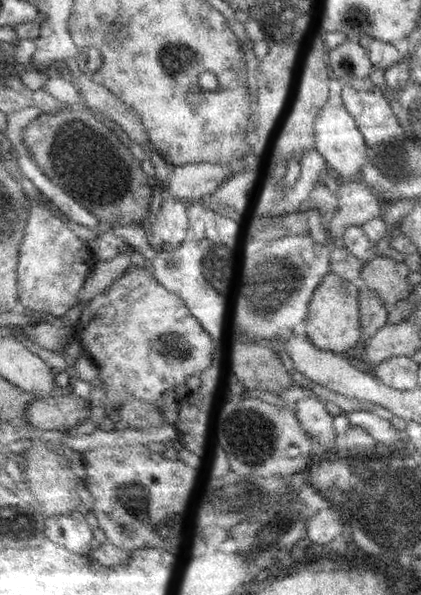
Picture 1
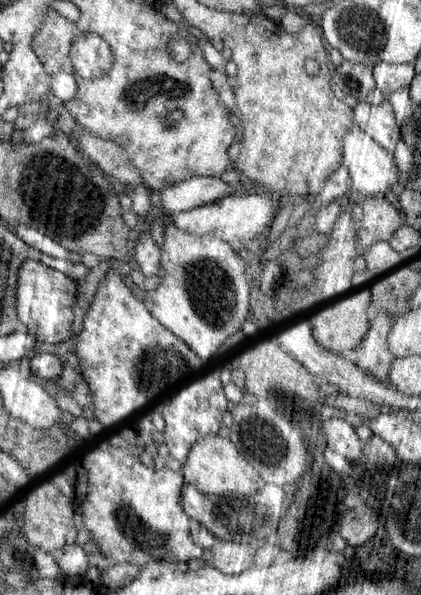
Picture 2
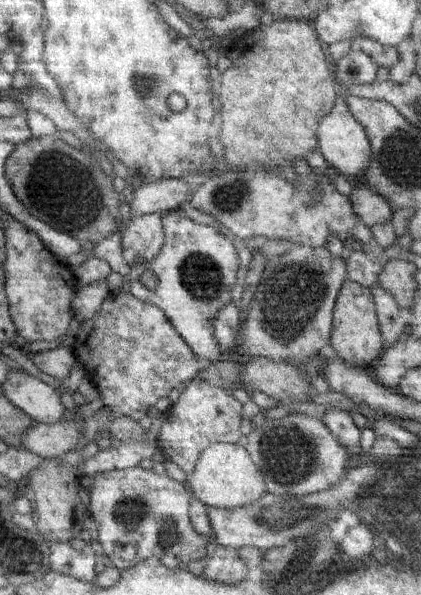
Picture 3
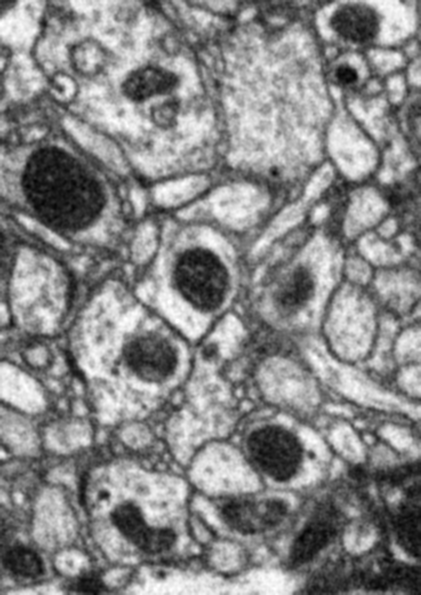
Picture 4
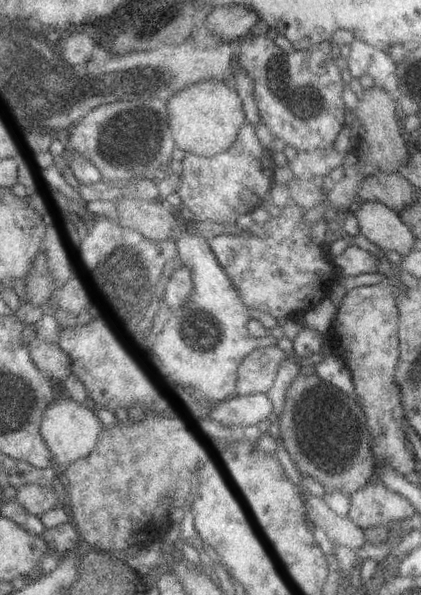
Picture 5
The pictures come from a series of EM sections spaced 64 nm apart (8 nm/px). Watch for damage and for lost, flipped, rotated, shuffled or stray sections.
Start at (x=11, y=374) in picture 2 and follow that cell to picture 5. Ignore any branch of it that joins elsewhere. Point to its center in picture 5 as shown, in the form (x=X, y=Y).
(x=383, y=226)

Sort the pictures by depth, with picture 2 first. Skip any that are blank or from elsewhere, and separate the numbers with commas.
2, 4, 1, 3, 5

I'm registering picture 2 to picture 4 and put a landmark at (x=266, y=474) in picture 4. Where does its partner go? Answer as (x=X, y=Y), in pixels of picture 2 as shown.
(x=263, y=471)

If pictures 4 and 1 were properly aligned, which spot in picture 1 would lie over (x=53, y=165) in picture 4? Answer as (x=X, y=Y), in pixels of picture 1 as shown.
(x=78, y=137)

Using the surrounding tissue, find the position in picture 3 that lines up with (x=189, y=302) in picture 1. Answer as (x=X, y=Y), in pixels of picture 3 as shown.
(x=167, y=314)

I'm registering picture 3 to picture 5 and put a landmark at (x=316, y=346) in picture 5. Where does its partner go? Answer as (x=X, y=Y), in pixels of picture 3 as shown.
(x=88, y=270)

